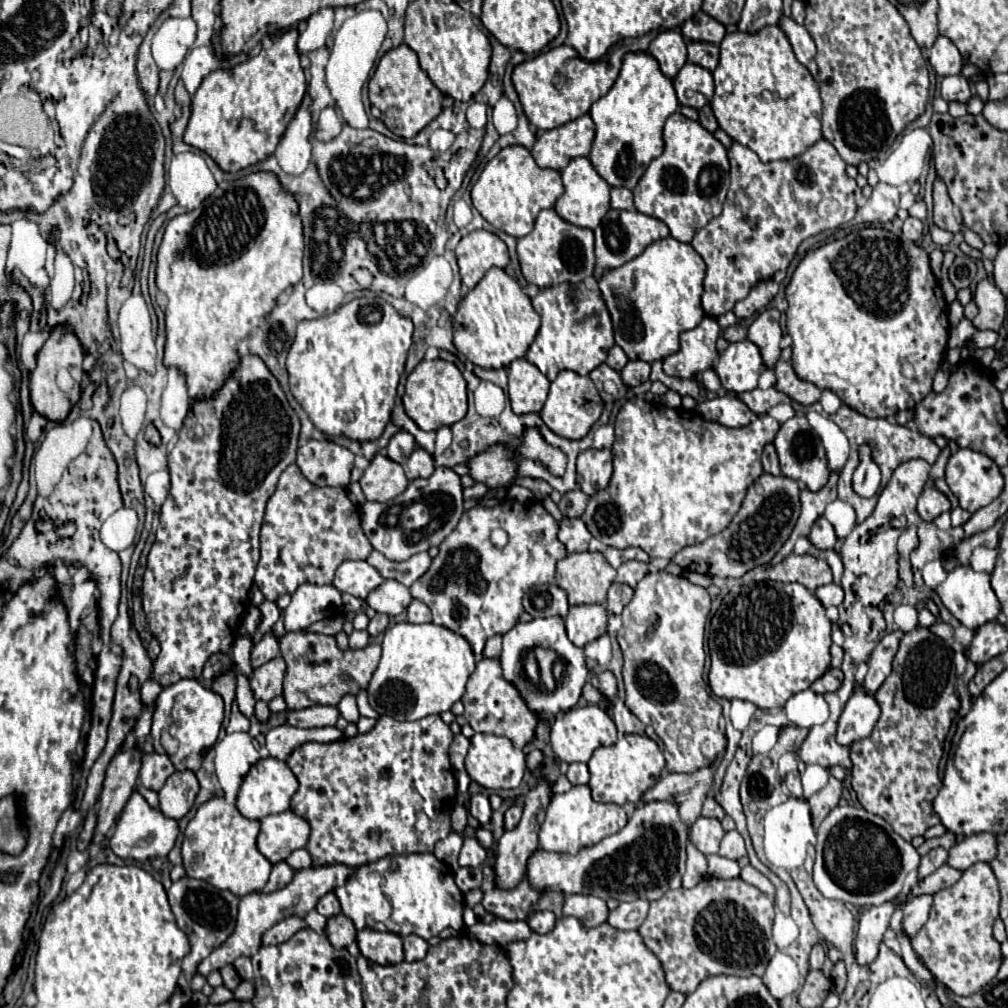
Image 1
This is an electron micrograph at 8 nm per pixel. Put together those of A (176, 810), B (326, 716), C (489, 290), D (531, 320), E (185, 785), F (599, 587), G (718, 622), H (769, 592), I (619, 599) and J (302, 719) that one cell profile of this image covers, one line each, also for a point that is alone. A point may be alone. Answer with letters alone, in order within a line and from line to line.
A E
B J
C D
F
G H
I

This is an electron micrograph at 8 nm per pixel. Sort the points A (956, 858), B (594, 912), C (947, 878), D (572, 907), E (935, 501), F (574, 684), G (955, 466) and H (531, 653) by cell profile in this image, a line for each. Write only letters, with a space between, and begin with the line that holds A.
A
B D
C
E
F H
G

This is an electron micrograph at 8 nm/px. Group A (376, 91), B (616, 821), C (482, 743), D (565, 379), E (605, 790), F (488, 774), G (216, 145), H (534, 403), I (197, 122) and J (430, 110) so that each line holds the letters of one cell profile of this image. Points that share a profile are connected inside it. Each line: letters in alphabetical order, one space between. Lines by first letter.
A J
B
C F
D
E
G I
H

